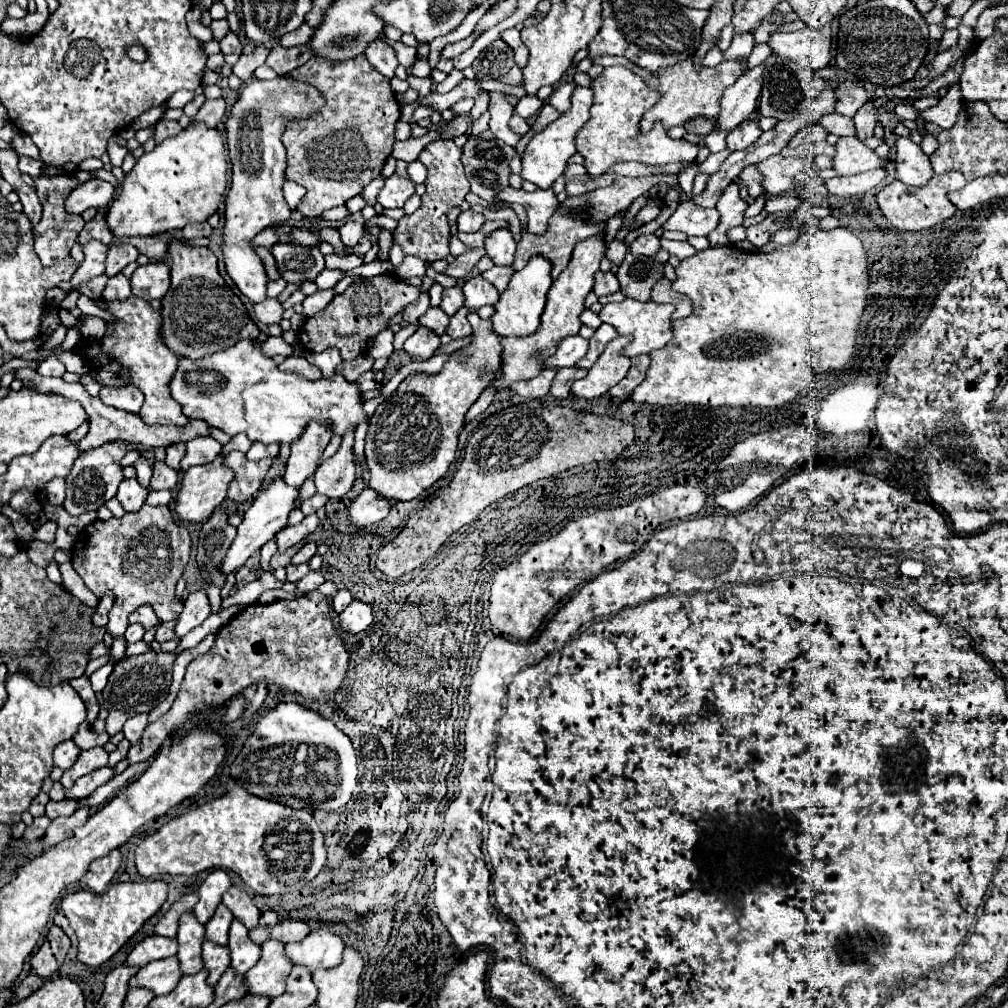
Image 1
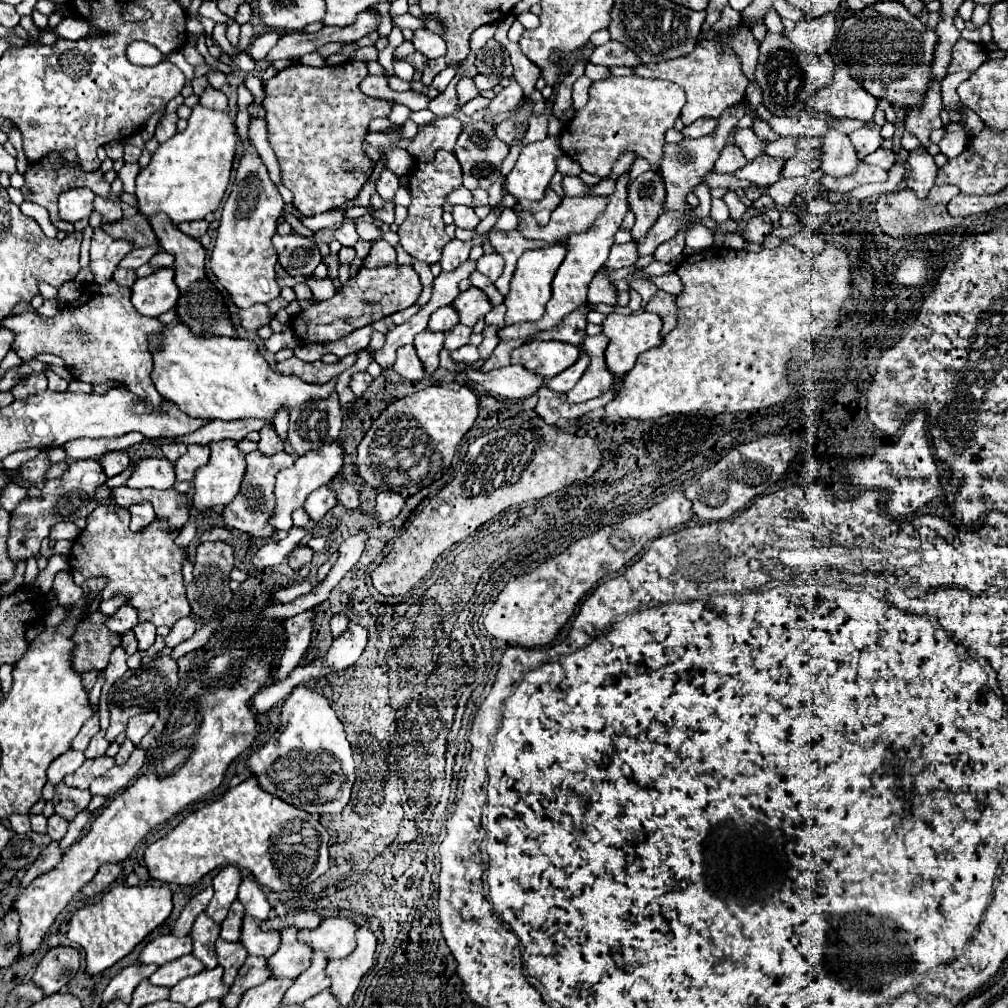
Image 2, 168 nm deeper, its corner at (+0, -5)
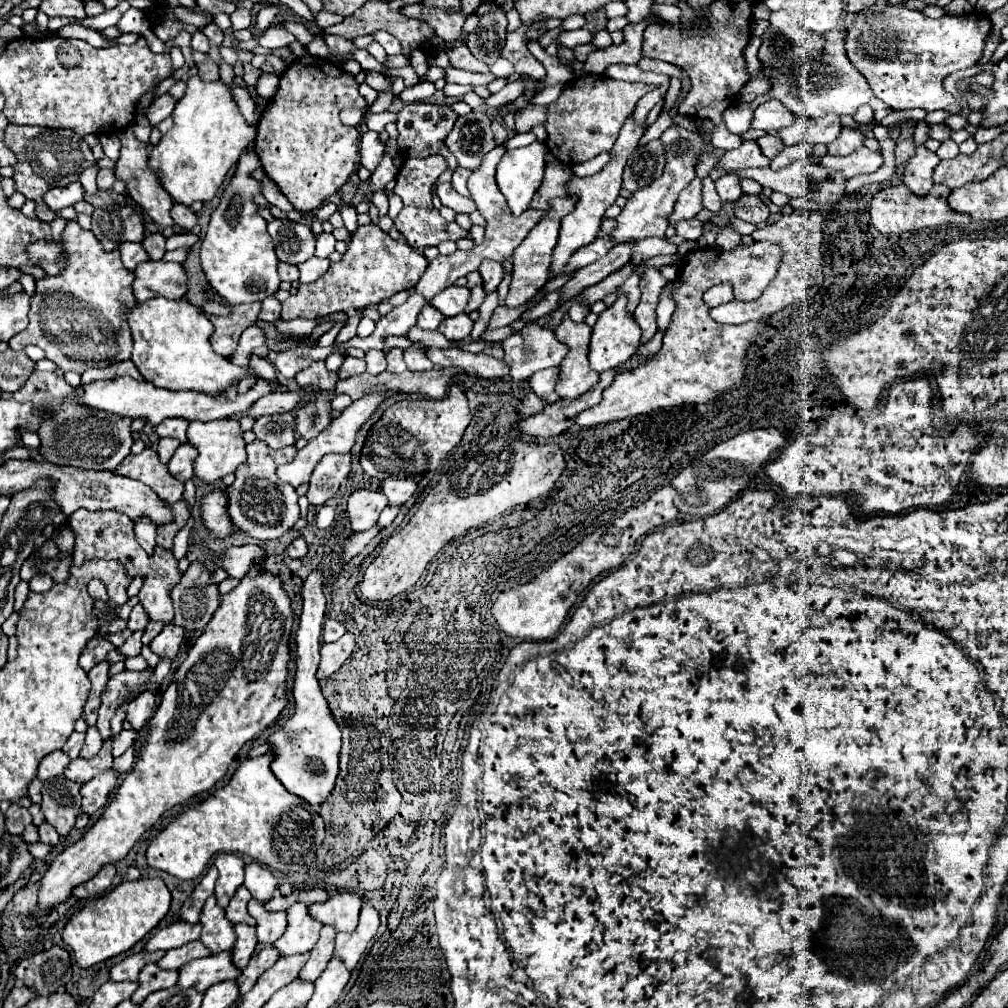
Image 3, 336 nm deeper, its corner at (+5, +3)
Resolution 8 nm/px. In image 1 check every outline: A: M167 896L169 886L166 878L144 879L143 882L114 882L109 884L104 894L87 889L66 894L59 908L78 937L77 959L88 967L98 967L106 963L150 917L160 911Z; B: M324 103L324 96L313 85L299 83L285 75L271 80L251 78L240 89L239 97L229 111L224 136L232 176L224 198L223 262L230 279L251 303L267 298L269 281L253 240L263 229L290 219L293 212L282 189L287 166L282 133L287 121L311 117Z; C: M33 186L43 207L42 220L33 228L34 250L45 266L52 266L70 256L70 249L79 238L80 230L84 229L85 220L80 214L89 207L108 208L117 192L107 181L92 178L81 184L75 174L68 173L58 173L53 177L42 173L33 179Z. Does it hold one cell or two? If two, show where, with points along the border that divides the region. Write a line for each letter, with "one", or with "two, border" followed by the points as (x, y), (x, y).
A: one
B: one
C: two, border (81, 184), (66, 197), (63, 203), (63, 208), (68, 213), (79, 215)

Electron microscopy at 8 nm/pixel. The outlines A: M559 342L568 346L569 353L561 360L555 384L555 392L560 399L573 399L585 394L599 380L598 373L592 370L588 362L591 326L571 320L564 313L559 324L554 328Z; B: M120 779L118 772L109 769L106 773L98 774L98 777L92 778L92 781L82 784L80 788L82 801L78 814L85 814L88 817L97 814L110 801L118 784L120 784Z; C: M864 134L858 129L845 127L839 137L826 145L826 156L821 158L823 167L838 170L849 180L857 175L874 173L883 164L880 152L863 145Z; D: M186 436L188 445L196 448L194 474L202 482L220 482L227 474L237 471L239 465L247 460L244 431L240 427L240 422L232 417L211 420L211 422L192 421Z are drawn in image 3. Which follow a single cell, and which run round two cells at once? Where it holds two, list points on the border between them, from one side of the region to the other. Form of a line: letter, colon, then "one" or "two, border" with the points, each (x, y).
A: one
B: one
C: two, border (862, 145), (846, 155), (828, 154)
D: one

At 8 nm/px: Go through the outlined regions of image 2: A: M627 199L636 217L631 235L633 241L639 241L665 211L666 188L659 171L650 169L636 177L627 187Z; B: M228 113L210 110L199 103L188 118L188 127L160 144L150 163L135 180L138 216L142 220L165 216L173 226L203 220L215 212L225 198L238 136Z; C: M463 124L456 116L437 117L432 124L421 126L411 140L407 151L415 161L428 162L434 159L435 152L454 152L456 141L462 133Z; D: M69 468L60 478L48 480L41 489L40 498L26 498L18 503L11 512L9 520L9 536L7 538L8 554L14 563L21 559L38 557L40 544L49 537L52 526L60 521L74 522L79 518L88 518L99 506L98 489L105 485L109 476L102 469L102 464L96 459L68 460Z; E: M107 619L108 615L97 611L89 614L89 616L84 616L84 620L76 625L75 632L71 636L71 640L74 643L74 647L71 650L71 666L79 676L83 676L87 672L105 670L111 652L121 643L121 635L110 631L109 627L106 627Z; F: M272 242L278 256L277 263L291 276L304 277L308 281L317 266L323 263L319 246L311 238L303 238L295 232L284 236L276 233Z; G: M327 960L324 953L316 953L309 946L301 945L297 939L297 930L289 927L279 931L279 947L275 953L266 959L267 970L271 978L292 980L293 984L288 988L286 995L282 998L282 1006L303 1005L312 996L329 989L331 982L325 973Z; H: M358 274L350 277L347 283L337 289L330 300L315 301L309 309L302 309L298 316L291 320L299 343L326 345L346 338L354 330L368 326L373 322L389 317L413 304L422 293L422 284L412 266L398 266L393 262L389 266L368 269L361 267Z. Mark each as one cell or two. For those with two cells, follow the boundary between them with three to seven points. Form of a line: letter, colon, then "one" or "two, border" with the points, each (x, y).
A: one
B: one
C: one
D: one
E: one
F: one
G: two, border (313, 952), (309, 965), (292, 980)
H: one

